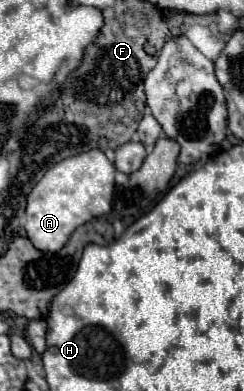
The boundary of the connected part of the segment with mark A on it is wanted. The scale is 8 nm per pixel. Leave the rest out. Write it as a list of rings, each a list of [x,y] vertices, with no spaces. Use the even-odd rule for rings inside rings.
[[[99,149],[73,155],[61,163],[55,163],[45,171],[41,181],[27,197],[25,231],[31,243],[47,253],[59,251],[69,235],[83,223],[101,217],[111,211],[115,191],[115,167]]]

